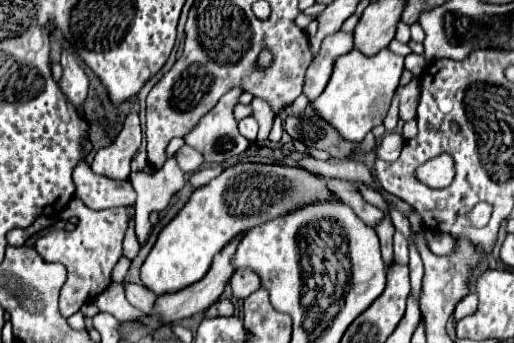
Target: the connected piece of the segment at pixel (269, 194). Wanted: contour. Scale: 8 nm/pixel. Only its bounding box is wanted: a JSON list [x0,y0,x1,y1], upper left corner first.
[141,162,339,294]

